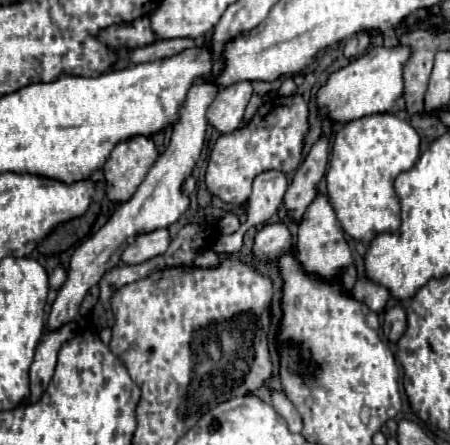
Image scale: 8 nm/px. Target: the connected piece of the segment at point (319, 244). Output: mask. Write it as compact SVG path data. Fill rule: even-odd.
M319 194L315 196L315 200L309 204L309 208L305 210L301 224L299 224L299 240L297 240L297 252L299 252L299 262L303 264L303 268L307 272L319 274L323 278L335 278L341 276L341 284L343 290L351 290L355 280L357 280L357 272L355 272L355 264L351 258L351 250L343 238L343 230L335 218L333 206L329 202L327 196Z

